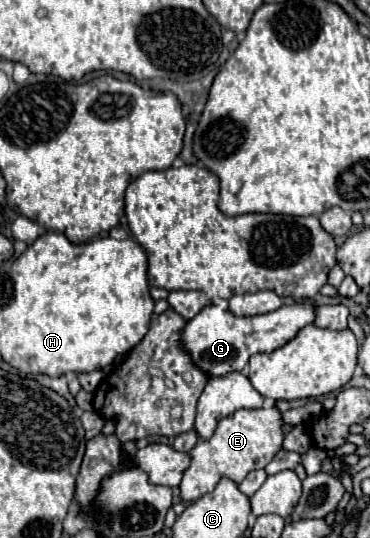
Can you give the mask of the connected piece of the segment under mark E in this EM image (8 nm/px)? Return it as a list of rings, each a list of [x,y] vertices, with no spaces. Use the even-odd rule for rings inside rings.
[[[275,405],[261,409],[239,409],[233,415],[221,419],[213,437],[209,441],[199,441],[191,449],[191,465],[185,471],[179,487],[181,499],[195,501],[201,495],[211,493],[221,477],[229,477],[239,485],[247,473],[263,469],[283,449],[283,425],[283,415]]]

